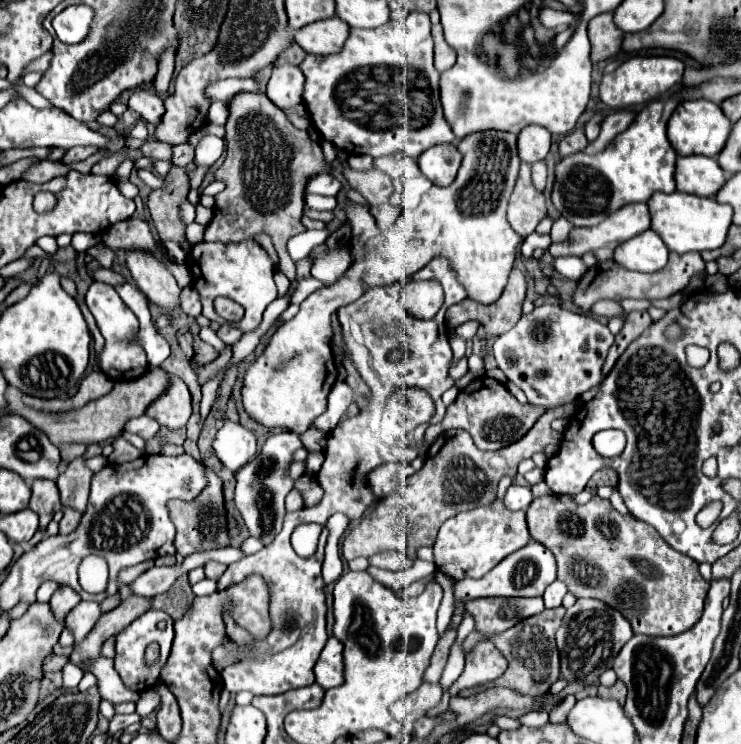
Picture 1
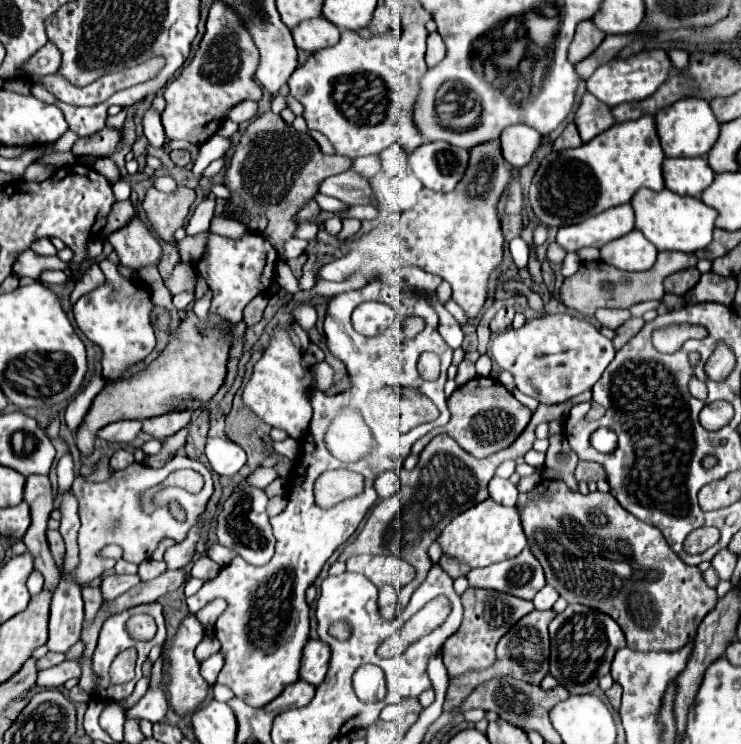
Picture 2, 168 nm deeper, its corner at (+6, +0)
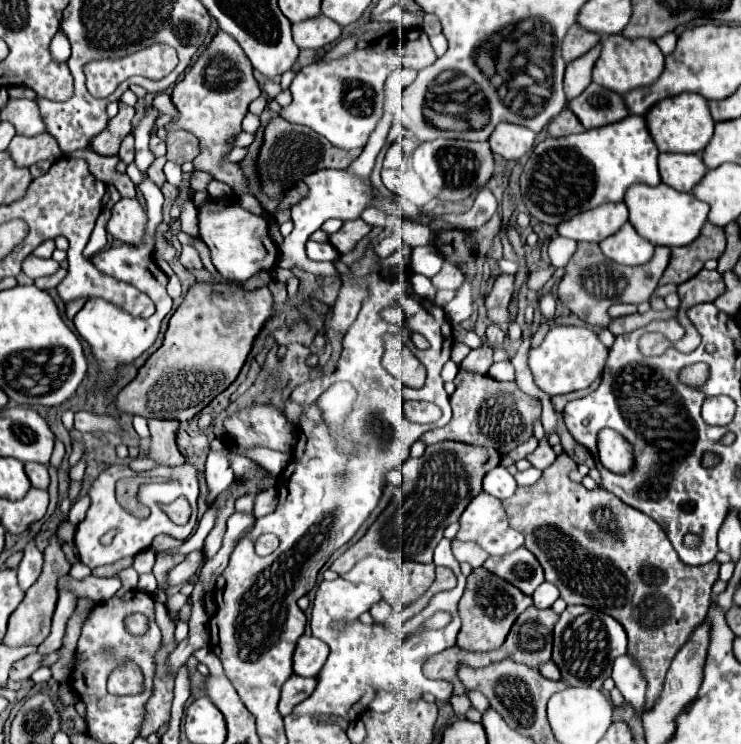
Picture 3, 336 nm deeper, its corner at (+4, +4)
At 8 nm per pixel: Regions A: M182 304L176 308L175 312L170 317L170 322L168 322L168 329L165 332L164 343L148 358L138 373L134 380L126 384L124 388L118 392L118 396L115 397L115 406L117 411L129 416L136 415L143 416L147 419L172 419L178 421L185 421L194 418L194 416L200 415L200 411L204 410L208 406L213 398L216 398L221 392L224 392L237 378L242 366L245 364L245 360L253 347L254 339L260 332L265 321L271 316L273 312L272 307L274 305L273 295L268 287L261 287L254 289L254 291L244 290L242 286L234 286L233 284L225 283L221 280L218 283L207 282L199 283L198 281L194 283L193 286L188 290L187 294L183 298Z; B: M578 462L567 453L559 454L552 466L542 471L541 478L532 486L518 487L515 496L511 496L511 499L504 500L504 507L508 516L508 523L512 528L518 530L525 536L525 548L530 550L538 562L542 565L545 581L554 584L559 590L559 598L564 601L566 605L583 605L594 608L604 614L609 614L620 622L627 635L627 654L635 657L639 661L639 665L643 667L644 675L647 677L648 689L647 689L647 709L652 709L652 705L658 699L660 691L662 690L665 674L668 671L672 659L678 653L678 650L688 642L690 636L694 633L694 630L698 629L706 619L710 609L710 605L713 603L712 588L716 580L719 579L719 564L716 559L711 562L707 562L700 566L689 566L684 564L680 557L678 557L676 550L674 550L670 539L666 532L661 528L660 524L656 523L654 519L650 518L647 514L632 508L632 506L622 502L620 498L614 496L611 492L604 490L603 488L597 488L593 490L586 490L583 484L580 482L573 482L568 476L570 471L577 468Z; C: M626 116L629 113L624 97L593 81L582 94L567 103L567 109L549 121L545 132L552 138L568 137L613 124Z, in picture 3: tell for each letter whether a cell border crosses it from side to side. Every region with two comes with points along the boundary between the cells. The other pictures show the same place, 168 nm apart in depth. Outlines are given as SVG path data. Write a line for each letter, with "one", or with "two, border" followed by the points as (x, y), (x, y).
A: one
B: one
C: two, border (567, 109), (577, 117), (585, 129)

